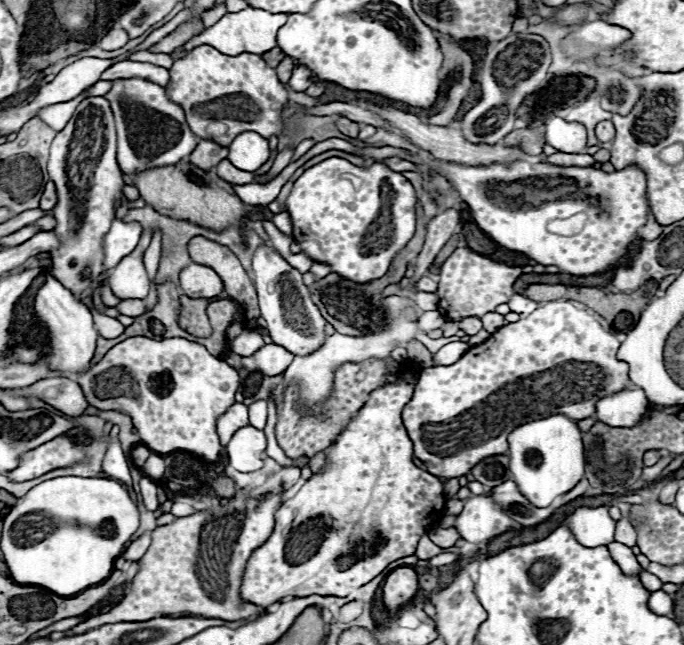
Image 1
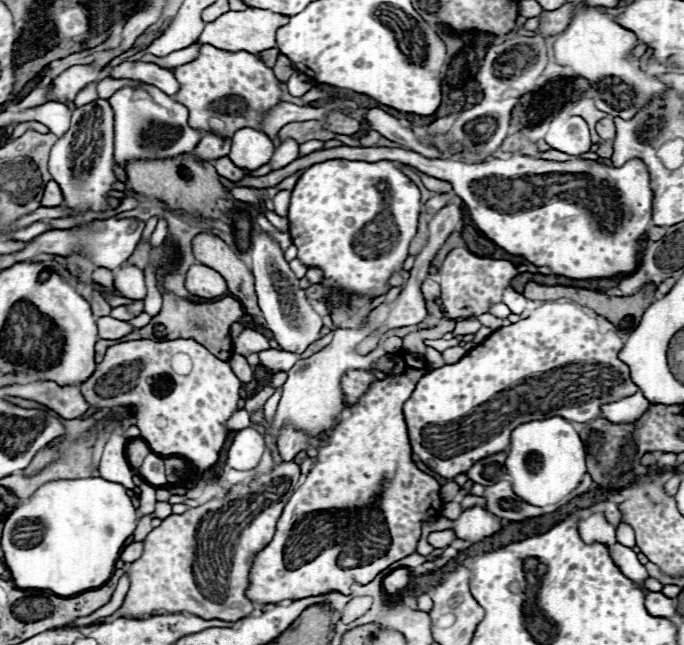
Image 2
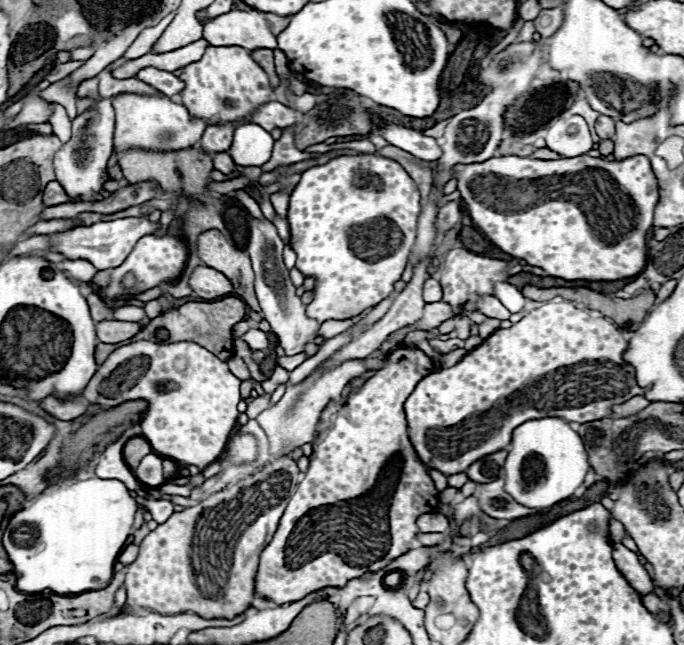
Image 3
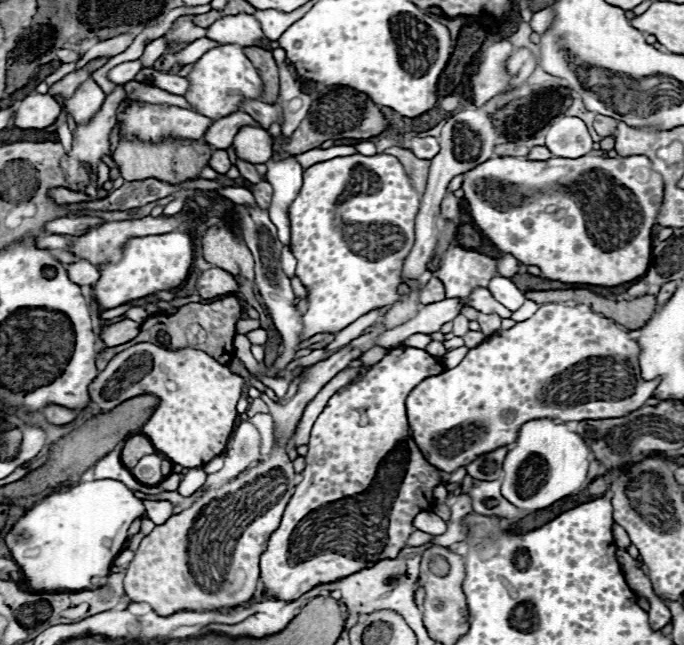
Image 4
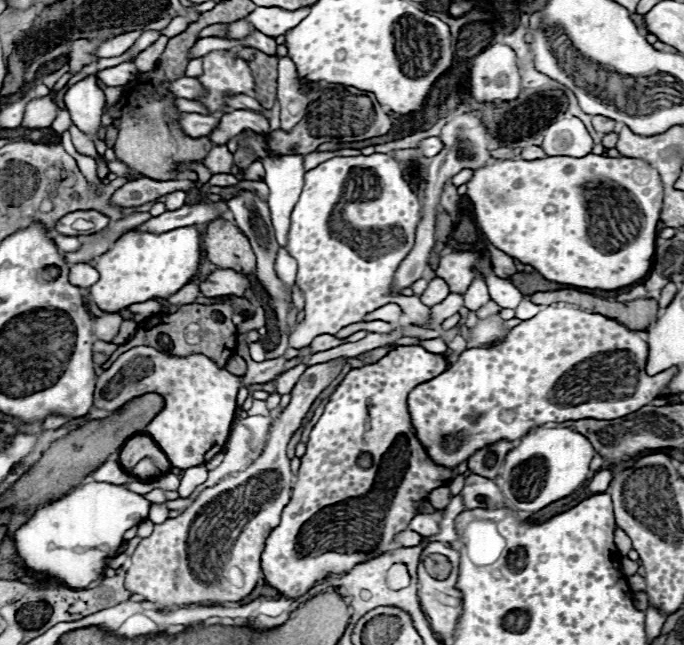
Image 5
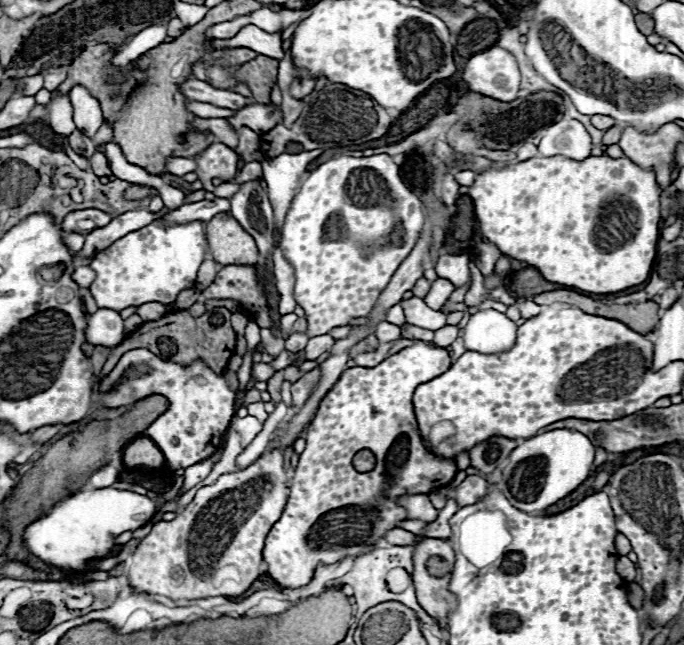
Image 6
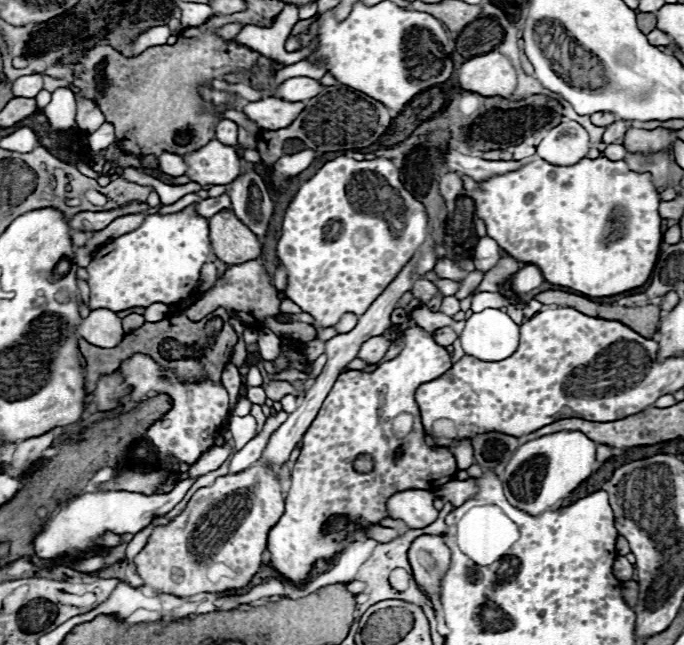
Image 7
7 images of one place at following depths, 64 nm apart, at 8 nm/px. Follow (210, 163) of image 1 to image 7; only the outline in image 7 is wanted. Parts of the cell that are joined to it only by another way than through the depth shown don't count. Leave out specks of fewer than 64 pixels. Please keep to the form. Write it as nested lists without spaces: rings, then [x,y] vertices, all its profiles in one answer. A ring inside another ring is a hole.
[[[264,98],[258,102],[248,102],[242,112],[260,130],[278,130],[292,124],[292,120],[302,112],[302,102],[286,102],[282,98]]]

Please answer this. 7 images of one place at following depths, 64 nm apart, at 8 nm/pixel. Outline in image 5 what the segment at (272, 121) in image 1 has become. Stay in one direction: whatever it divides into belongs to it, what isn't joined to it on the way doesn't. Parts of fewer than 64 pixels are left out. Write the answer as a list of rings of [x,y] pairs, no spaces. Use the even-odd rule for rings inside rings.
[[[214,50],[202,58],[202,76],[198,82],[206,90],[204,96],[194,98],[204,104],[210,114],[226,112],[228,106],[224,102],[226,96],[236,94],[254,94],[254,76],[246,60],[242,60],[236,50]]]

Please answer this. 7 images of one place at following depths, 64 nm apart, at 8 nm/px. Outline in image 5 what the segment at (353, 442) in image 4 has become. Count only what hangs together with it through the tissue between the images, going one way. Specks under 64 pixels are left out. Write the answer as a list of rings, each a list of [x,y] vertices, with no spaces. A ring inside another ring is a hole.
[[[412,346],[392,348],[384,358],[378,360],[378,364],[354,368],[344,376],[336,392],[330,396],[324,414],[310,432],[298,482],[292,488],[292,498],[282,512],[282,522],[266,540],[266,548],[262,552],[262,572],[266,584],[276,588],[286,598],[298,598],[316,582],[322,582],[330,576],[342,576],[356,564],[372,560],[372,556],[380,556],[380,552],[390,552],[400,546],[394,538],[398,532],[404,532],[410,520],[418,514],[418,502],[426,500],[434,488],[448,484],[452,478],[452,470],[434,464],[414,436],[406,404],[412,388],[436,378],[446,368],[448,362],[444,354],[432,354],[420,346]],[[362,454],[372,456],[372,464],[368,468],[358,464]]]

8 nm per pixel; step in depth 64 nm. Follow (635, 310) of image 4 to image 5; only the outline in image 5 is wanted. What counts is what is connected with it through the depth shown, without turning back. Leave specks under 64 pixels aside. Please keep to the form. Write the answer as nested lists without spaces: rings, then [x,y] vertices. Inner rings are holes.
[[[554,290],[554,292],[536,292],[530,296],[534,304],[554,304],[554,302],[572,302],[588,308],[596,314],[608,316],[630,330],[646,330],[650,322],[656,320],[658,302],[654,298],[632,300],[632,302],[608,302],[578,290]]]

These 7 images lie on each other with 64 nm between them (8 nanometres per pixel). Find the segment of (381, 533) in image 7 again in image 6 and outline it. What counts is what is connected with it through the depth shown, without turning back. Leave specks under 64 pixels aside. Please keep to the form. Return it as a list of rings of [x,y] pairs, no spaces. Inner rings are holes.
[[[394,528],[394,530],[390,530],[390,532],[386,534],[386,540],[388,540],[390,544],[408,544],[408,546],[412,546],[412,544],[416,544],[418,538],[416,538],[412,532],[408,532],[408,530]]]

